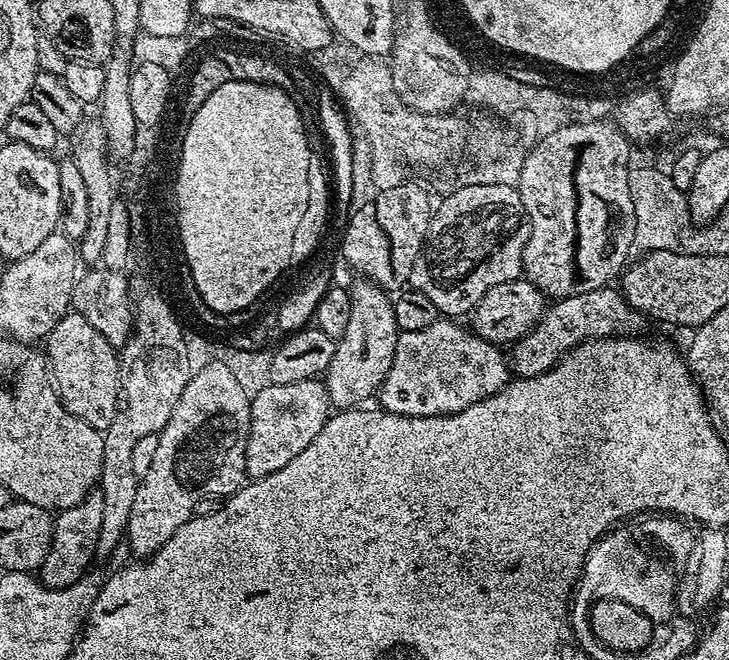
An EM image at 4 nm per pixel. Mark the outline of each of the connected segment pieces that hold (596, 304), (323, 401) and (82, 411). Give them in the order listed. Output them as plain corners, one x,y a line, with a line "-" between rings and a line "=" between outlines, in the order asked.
612,286
553,299
545,307
540,321
511,345
511,375
516,378
536,378
538,374
554,367
569,350
582,342
603,336
631,336
639,333
640,320
642,321
641,313
631,308
623,292
=
319,379
303,380
302,382
282,382
281,384
265,383
265,388
260,388
250,396
248,413
250,422
246,426
246,435
242,441
244,445
244,472
252,480
260,480
266,474
274,474
274,470
282,470
296,457
318,438
318,430
330,415
330,403
327,387
=
75,310
56,323
56,329
46,338
47,344
50,379
64,408
103,434
113,421
118,406
120,357
117,349
112,348
110,342
106,342
106,338
102,338
102,334
98,334
98,330

